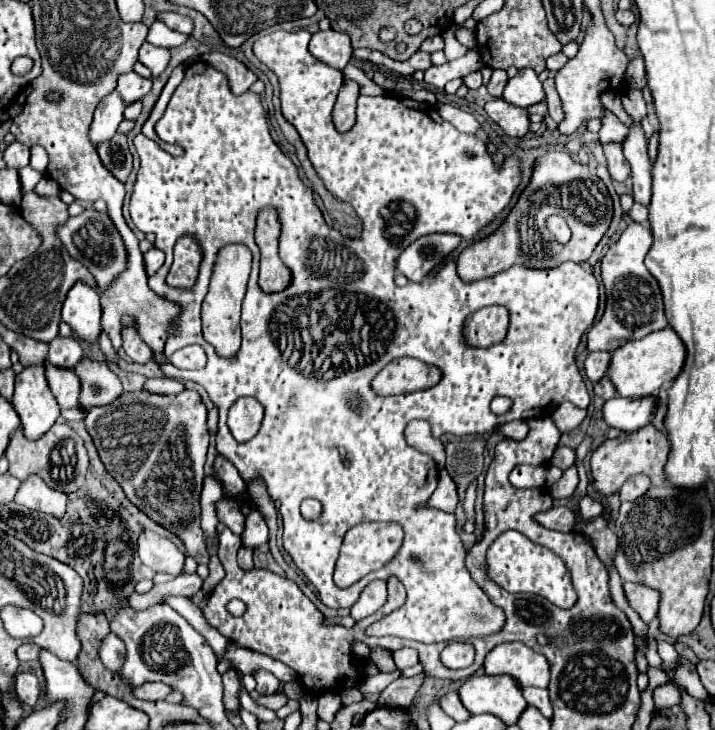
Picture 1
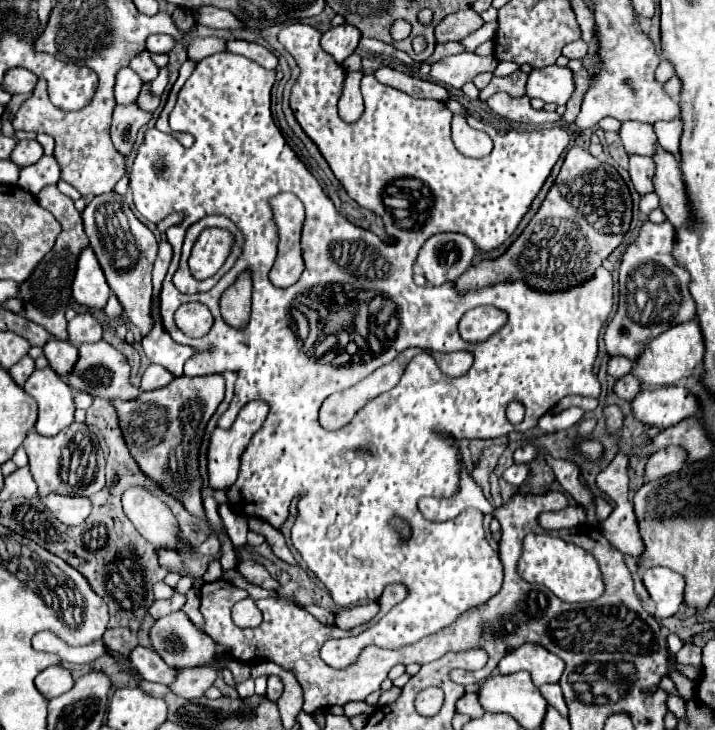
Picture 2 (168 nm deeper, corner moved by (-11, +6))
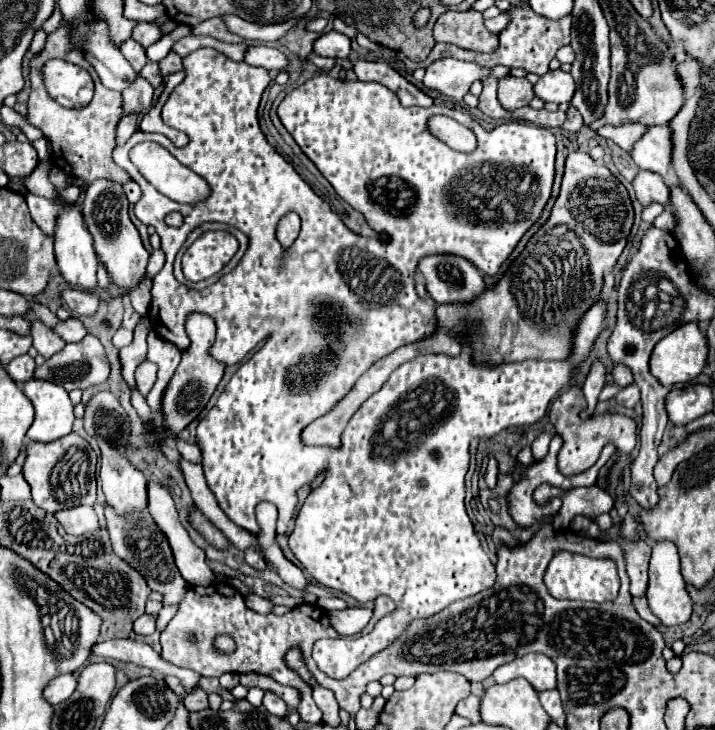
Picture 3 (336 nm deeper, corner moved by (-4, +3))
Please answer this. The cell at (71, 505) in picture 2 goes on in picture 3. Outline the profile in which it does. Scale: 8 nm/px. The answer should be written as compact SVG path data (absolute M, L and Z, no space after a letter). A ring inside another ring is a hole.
M74 507L74 509L64 509L56 513L56 519L62 523L62 527L70 533L70 535L88 535L96 529L100 529L98 517L94 507Z

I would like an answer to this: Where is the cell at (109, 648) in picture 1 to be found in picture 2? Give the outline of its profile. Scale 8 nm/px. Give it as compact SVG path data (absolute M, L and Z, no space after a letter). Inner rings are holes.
M135 646L129 654L129 662L133 668L149 682L161 682L161 684L171 684L175 678L175 670L169 668L153 648L147 646Z

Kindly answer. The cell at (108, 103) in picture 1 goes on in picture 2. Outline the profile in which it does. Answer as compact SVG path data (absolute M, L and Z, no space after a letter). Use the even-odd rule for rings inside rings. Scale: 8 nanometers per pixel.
M123 68L117 74L117 82L115 82L115 102L117 104L133 104L141 92L141 78L131 70L131 68Z

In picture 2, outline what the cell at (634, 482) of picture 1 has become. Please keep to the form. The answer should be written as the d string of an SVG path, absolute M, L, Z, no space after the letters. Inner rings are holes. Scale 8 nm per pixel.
M677 446L663 448L647 460L645 480L655 480L655 478L661 478L661 476L671 474L675 470L681 470L683 462L685 462L685 450L683 448L677 448Z

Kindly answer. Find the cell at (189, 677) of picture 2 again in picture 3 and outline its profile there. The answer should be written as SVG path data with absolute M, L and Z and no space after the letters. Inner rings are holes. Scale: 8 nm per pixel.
M196 689L194 693L190 693L190 695L184 697L184 707L186 707L188 711L206 709L206 707L208 707L208 695L206 695L202 689Z

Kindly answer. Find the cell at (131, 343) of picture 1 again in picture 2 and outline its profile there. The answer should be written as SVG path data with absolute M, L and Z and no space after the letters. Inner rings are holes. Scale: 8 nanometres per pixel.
M115 192L95 196L81 212L81 218L91 250L95 252L103 268L103 274L107 276L107 284L113 288L113 294L119 298L127 320L141 332L141 336L147 336L153 330L151 266L157 256L157 238L145 224L141 224L135 218L125 198Z

